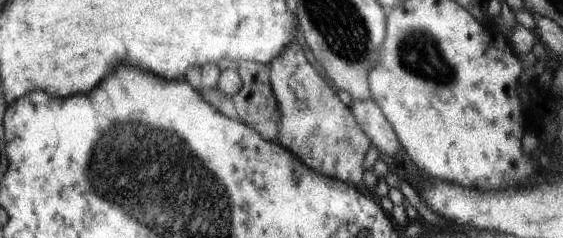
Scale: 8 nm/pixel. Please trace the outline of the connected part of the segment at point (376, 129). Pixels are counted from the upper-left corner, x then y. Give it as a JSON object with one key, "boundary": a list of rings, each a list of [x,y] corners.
{"boundary":[[[352,99],[348,107],[364,134],[380,152],[396,158],[400,154],[400,142],[384,113],[372,99]]]}

